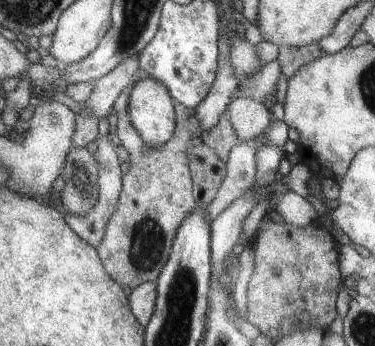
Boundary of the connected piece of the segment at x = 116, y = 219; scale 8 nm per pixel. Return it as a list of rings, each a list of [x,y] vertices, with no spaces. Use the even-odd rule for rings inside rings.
[[[123,110],[119,113],[114,134],[129,154],[129,168],[122,174],[115,212],[105,224],[103,238],[96,251],[113,282],[121,288],[135,288],[142,282],[156,282],[167,262],[173,236],[181,220],[194,211],[192,180],[184,152],[161,148],[145,150],[141,136],[131,126],[128,112]]]

